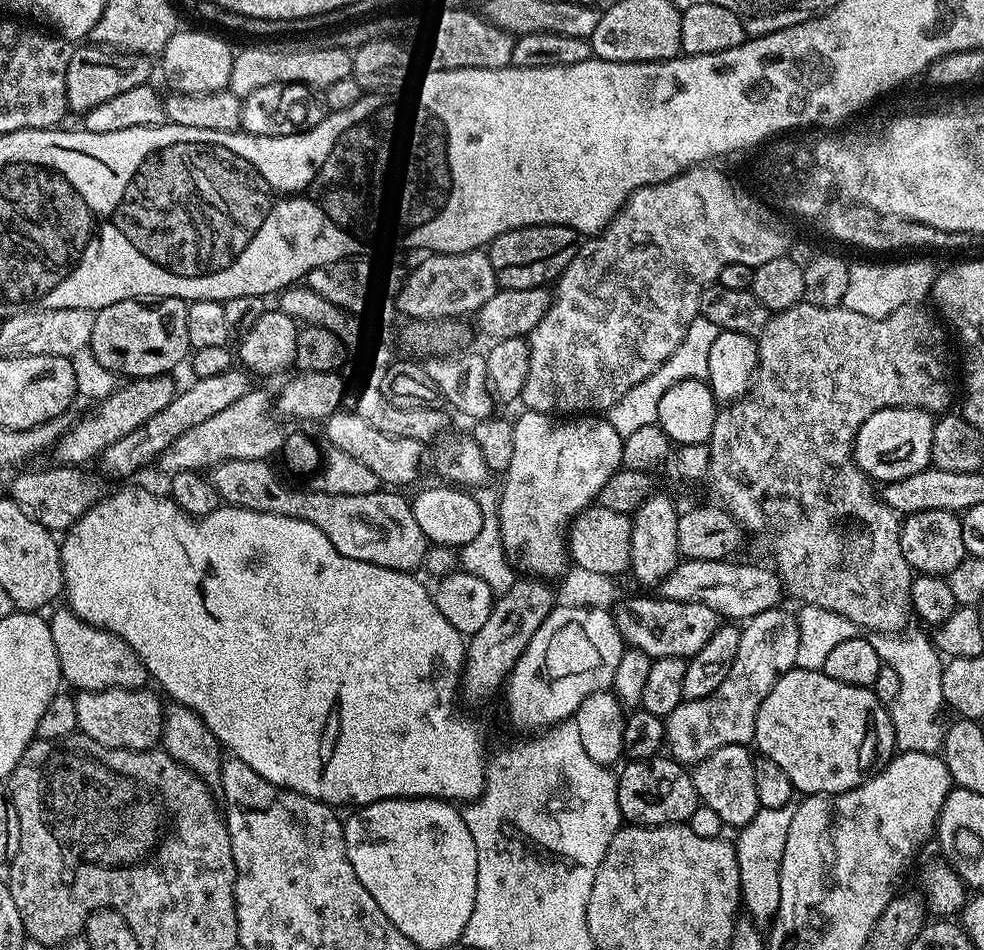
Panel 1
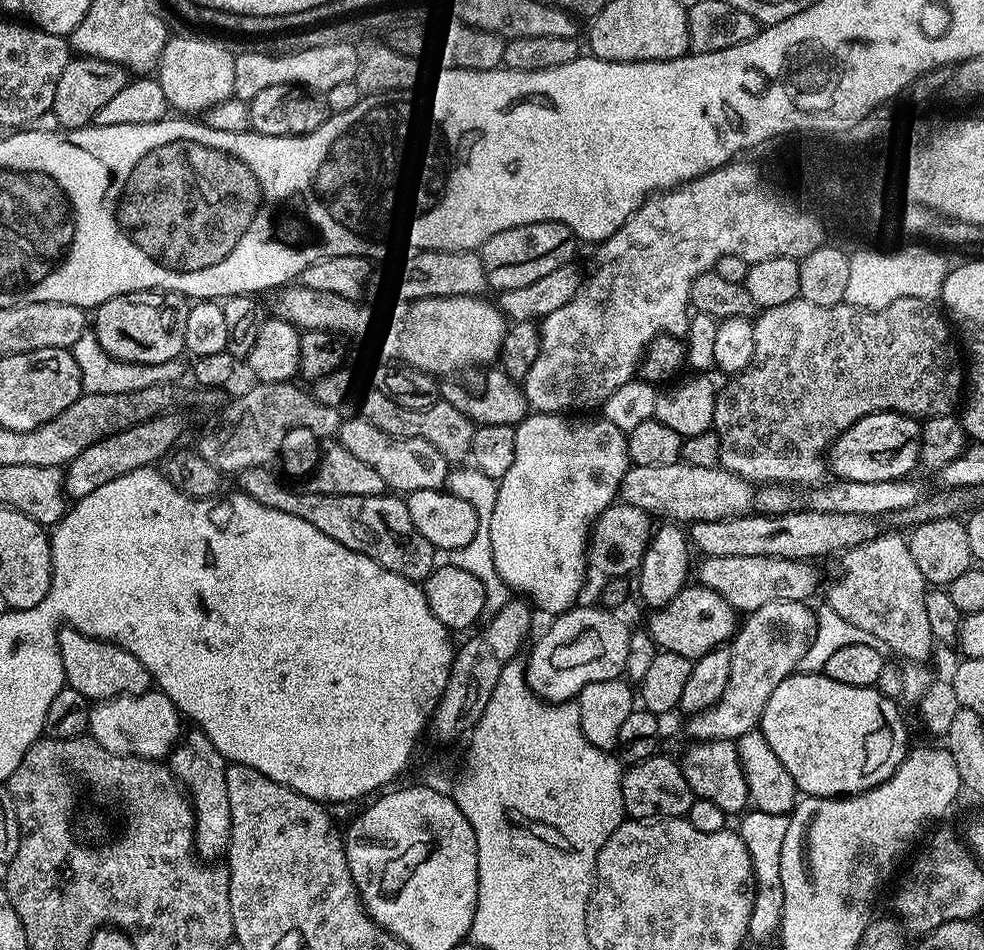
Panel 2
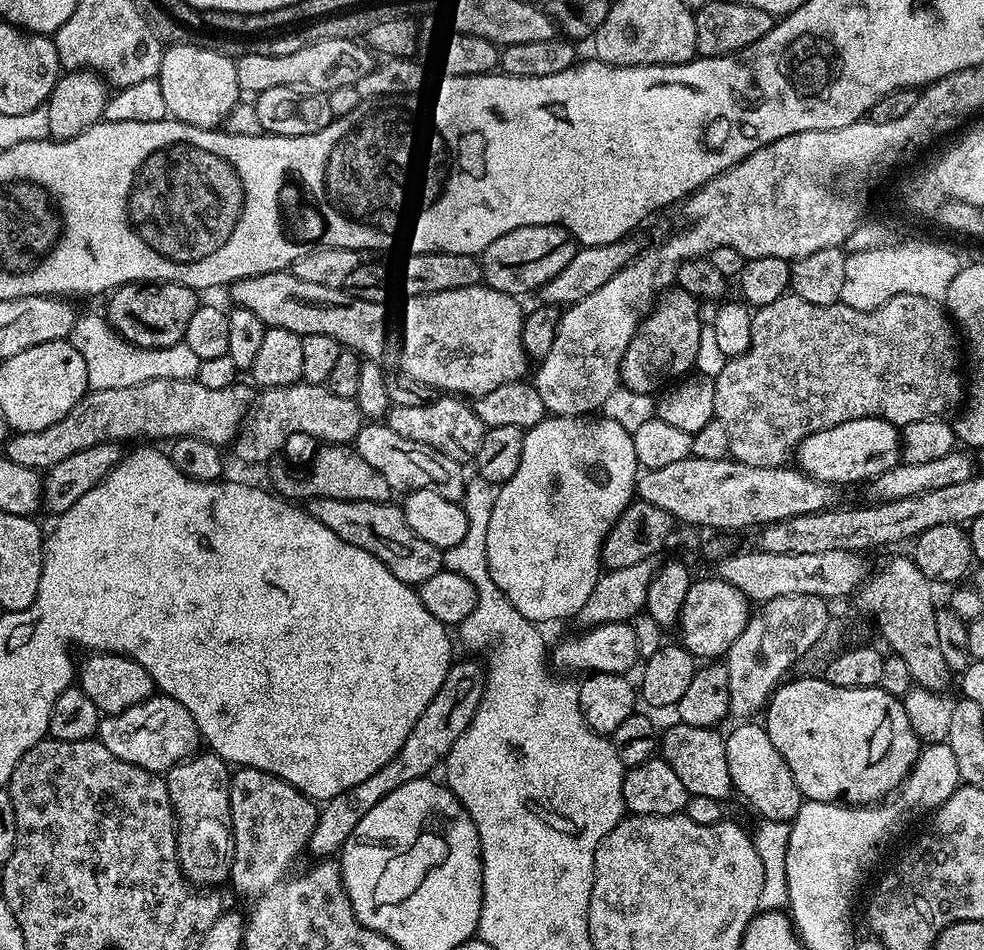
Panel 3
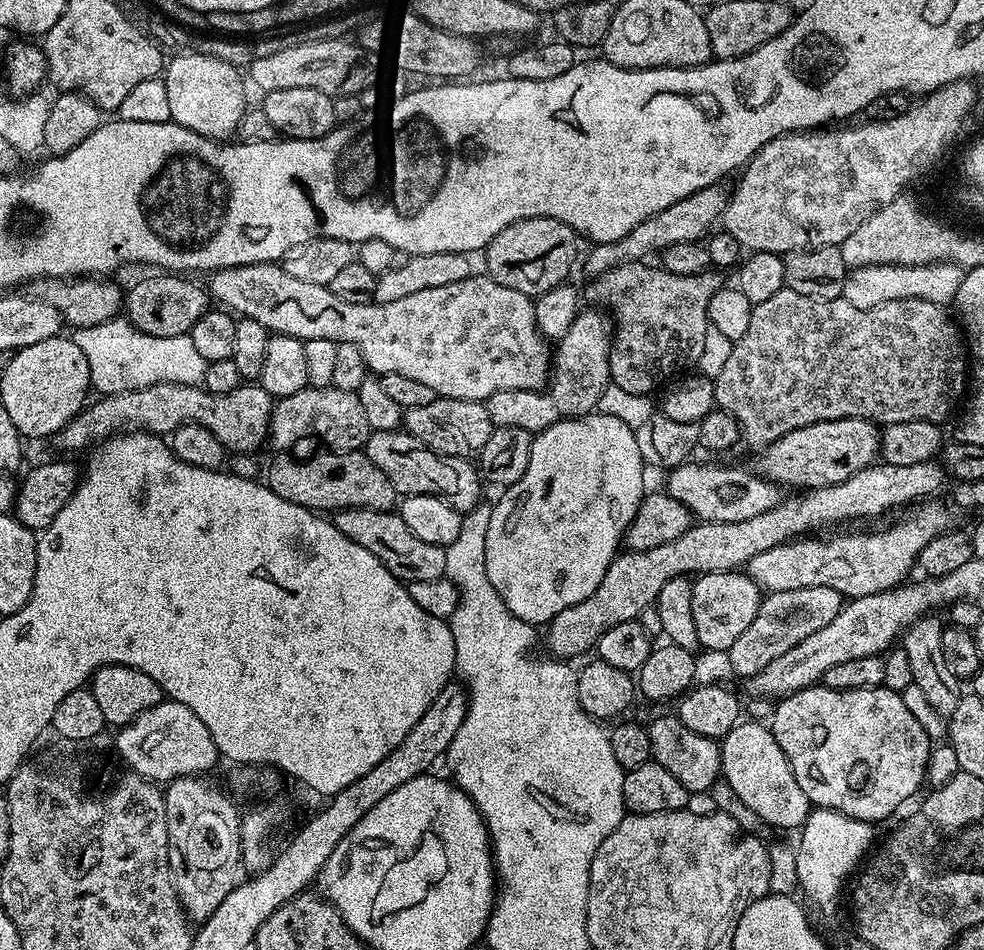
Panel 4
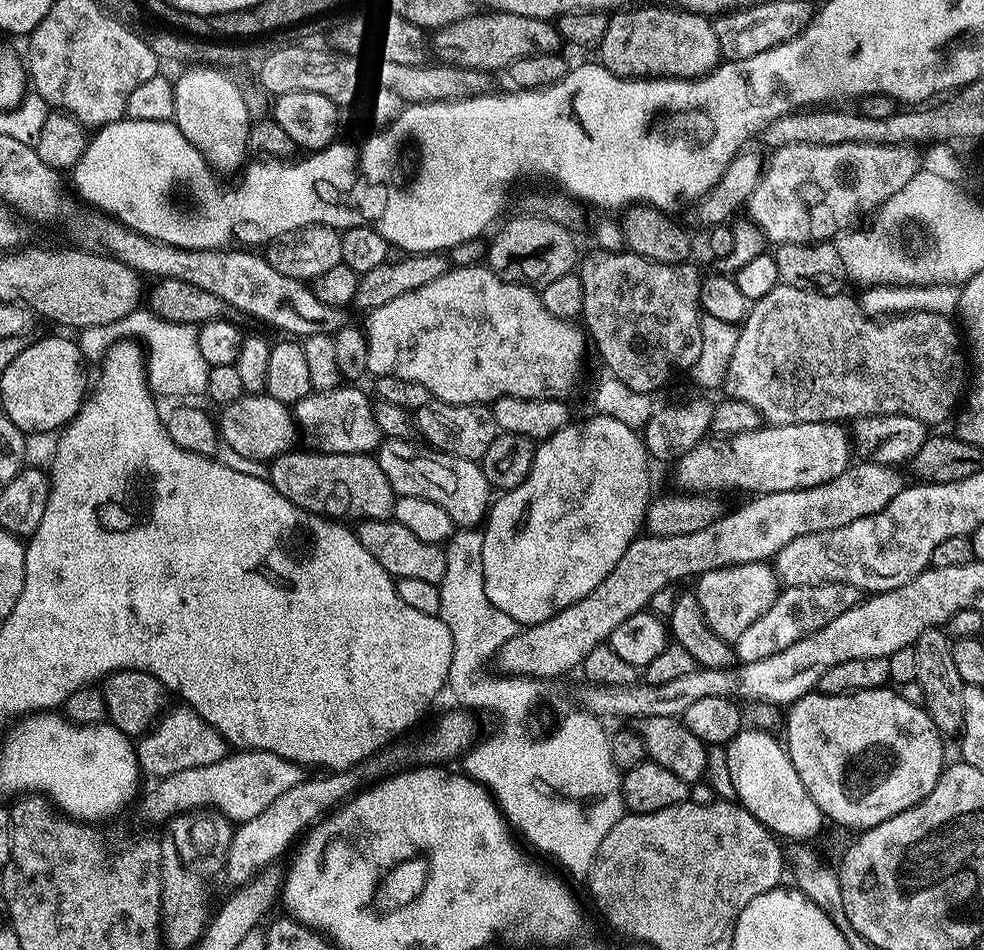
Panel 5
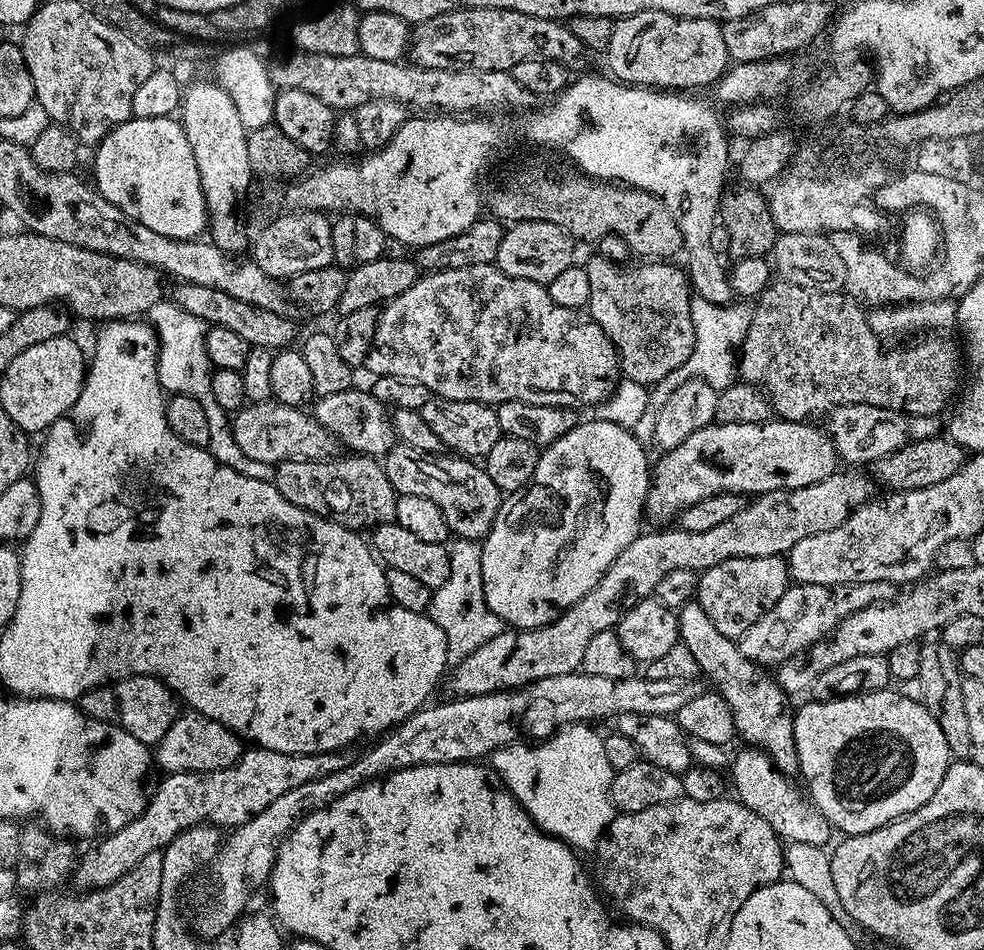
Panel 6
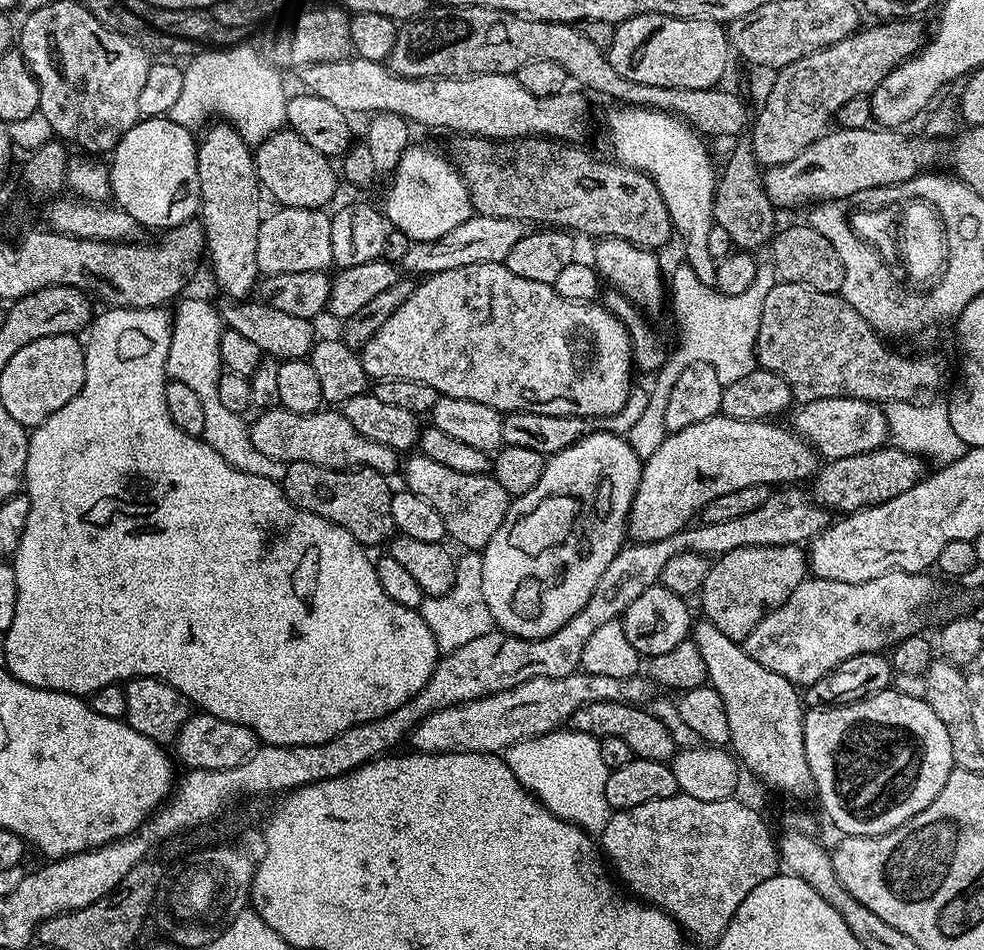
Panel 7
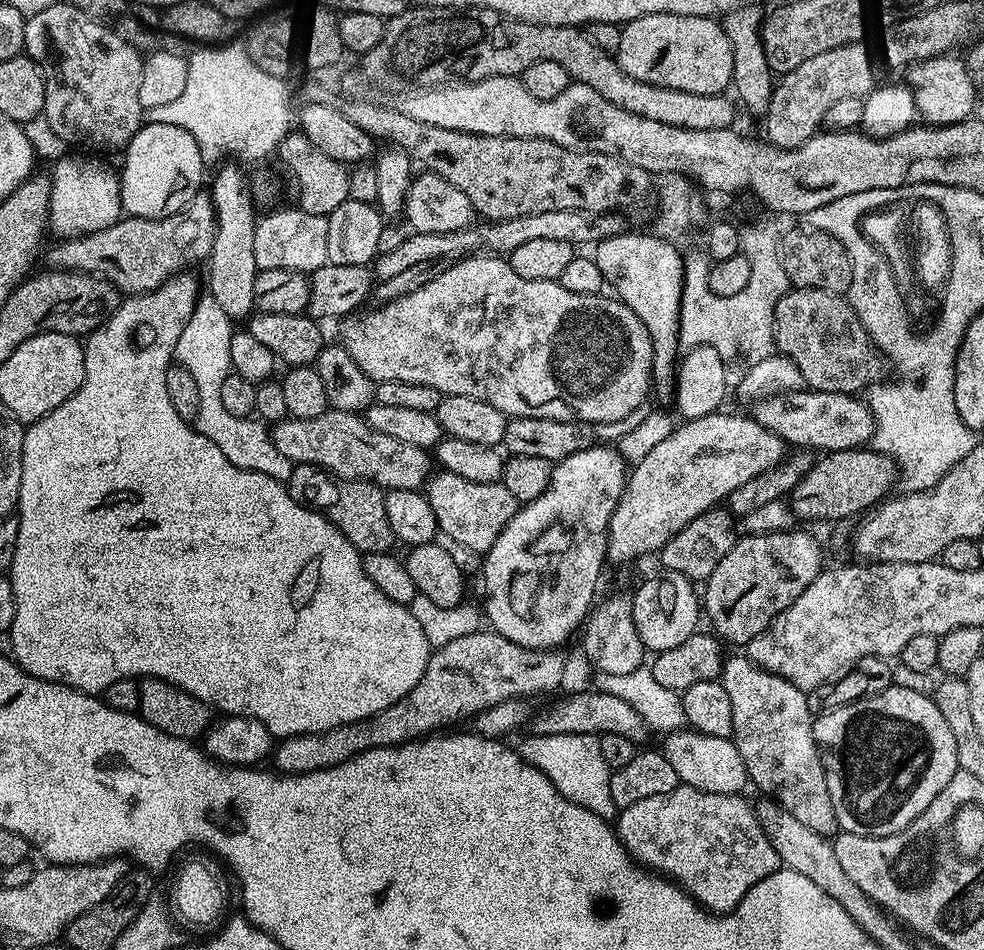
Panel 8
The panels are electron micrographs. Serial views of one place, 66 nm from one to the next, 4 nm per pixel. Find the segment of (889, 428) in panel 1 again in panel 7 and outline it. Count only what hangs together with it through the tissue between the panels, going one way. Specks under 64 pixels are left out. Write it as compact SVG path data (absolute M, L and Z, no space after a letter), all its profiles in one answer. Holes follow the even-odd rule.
M723 414L706 418L706 422L694 422L694 426L686 426L686 430L667 433L658 450L643 461L638 490L628 515L627 535L637 544L665 540L685 531L705 506L714 502L714 498L722 498L722 494L759 484L796 486L801 483L799 480L807 481L815 477L818 471L816 460L818 461L818 453L811 444L797 436L791 427L779 428L776 422L735 420Z

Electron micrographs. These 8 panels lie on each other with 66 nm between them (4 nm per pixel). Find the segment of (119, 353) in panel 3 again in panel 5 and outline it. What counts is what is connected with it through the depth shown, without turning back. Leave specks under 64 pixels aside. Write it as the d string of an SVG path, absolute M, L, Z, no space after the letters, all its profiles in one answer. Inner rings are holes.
M139 308L118 322L104 327L81 329L78 343L85 359L92 361L100 360L117 342L131 338L139 340L146 349L145 368L148 372L148 385L153 393L160 397L176 396L180 392L186 398L196 398L192 396L202 396L207 391L211 368L202 355L201 344L198 342L199 332L197 325L172 323L151 309Z

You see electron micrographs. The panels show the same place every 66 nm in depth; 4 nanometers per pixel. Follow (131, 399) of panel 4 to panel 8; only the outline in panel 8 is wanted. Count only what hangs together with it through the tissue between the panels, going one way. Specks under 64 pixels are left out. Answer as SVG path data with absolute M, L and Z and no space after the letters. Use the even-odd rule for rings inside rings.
M354 412L318 414L318 418L291 418L273 424L270 428L274 446L292 461L293 465L313 464L325 468L334 476L347 480L368 480L379 488L420 490L427 485L434 472L434 460L425 449L398 442L382 430L374 430L363 415Z

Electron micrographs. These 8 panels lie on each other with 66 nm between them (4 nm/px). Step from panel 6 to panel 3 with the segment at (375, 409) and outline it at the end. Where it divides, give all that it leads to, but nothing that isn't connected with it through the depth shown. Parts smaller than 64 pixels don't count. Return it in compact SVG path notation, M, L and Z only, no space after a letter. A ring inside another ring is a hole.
M291 384L263 389L240 425L230 451L244 464L260 464L272 459L291 436L313 436L324 444L351 445L356 439L362 417L354 400L338 398L322 384Z

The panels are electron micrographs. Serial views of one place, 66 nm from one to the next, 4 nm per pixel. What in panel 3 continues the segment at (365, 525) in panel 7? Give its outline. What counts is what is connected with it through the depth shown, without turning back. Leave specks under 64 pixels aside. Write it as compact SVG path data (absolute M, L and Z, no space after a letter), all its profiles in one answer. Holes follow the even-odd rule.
M324 444L312 456L312 461L299 472L296 468L288 468L283 455L277 454L267 461L268 480L271 491L289 502L307 502L318 498L334 498L350 502L382 502L389 503L394 493L386 478L356 452L355 447L346 444Z

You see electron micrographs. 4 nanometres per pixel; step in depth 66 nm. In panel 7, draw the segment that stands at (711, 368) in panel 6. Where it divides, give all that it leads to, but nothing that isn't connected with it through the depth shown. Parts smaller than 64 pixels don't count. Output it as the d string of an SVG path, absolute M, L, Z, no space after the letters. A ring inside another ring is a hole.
M764 258L758 263L758 274L754 278L754 286L743 294L727 296L716 291L711 284L704 284L698 278L695 267L684 262L670 278L670 306L676 311L676 320L680 323L680 336L673 352L664 359L655 373L654 386L649 389L648 405L639 421L630 428L626 435L629 446L640 457L641 461L658 450L665 440L665 414L670 393L678 382L679 375L687 368L696 364L708 364L715 367L718 382L722 385L738 382L738 378L746 378L756 363L756 339L758 326L762 322L762 306L766 302L766 294L778 282L776 268L771 259Z

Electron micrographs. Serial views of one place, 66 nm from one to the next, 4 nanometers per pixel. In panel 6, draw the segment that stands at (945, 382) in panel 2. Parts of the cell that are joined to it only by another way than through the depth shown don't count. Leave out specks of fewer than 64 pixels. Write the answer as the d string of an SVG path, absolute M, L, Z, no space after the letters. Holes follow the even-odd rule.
M773 282L755 301L751 314L752 321L738 353L738 376L743 383L756 385L767 396L771 411L779 419L808 422L816 418L812 416L823 417L838 406L851 404L882 406L909 417L939 417L944 404L951 405L961 387L962 352L947 340L947 335L925 335L909 346L908 356L903 356L895 352L895 347L881 343L867 325L865 309L843 291L815 292Z

